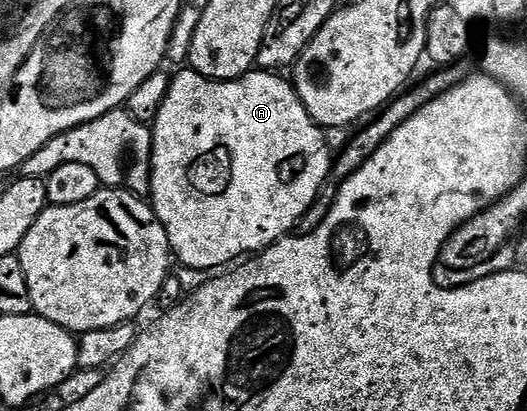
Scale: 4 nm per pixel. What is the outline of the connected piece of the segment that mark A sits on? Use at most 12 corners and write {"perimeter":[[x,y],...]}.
{"perimeter":[[282,74],[172,78],[149,202],[226,268],[290,236],[333,151]]}

